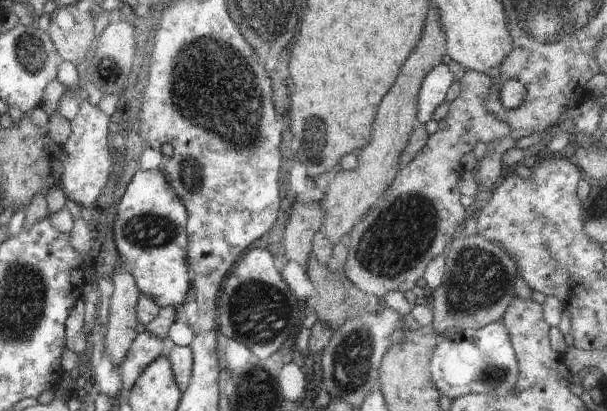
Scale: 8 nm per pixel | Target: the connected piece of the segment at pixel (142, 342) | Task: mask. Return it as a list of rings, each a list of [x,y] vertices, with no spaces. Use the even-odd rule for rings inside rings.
[[[146,332],[138,334],[124,360],[117,366],[119,380],[122,380],[122,389],[119,393],[123,395],[128,393],[144,369],[164,354],[163,350],[164,339]]]

